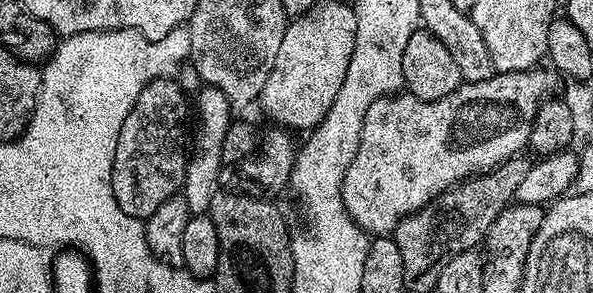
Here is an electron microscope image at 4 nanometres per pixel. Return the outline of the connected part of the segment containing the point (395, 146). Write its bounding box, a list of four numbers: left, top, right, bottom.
[342,67,558,235]

